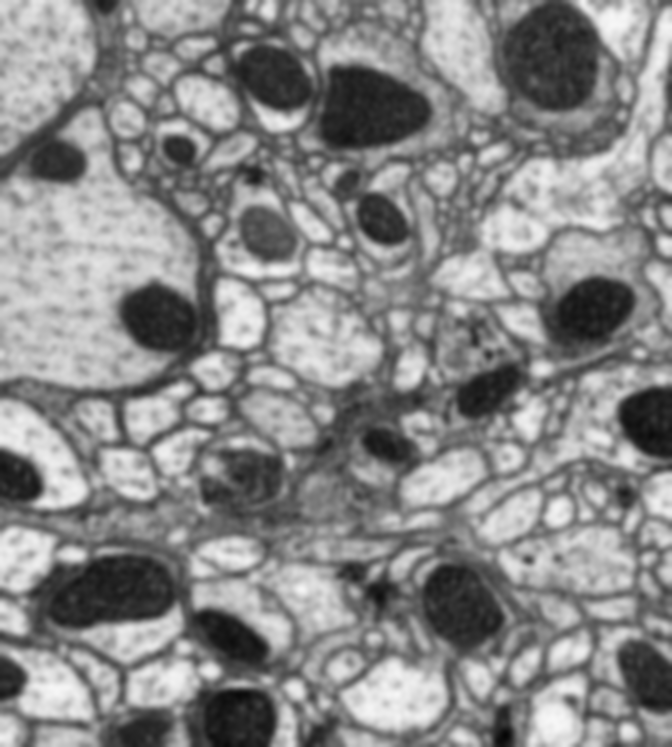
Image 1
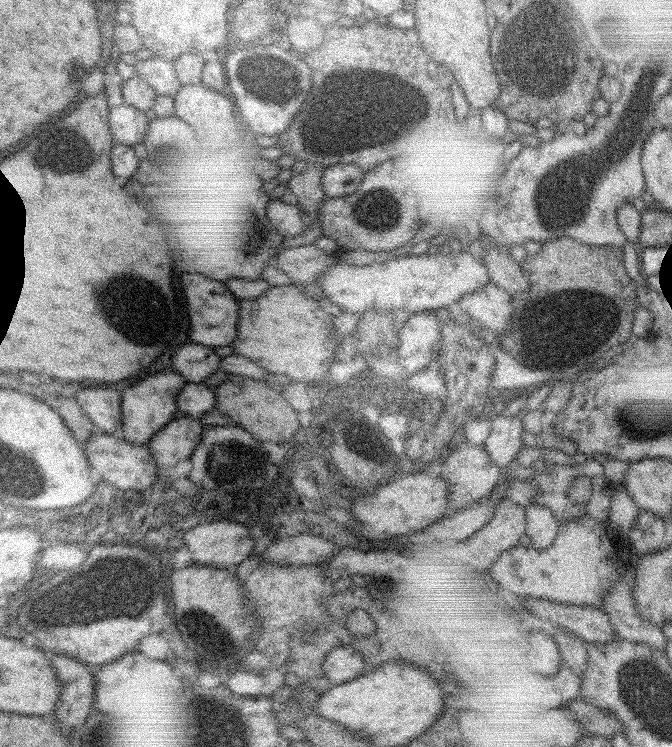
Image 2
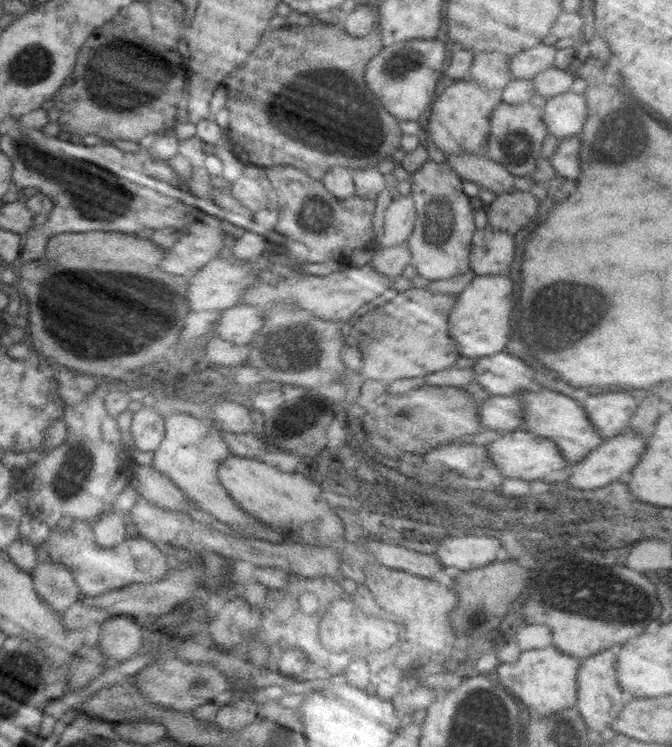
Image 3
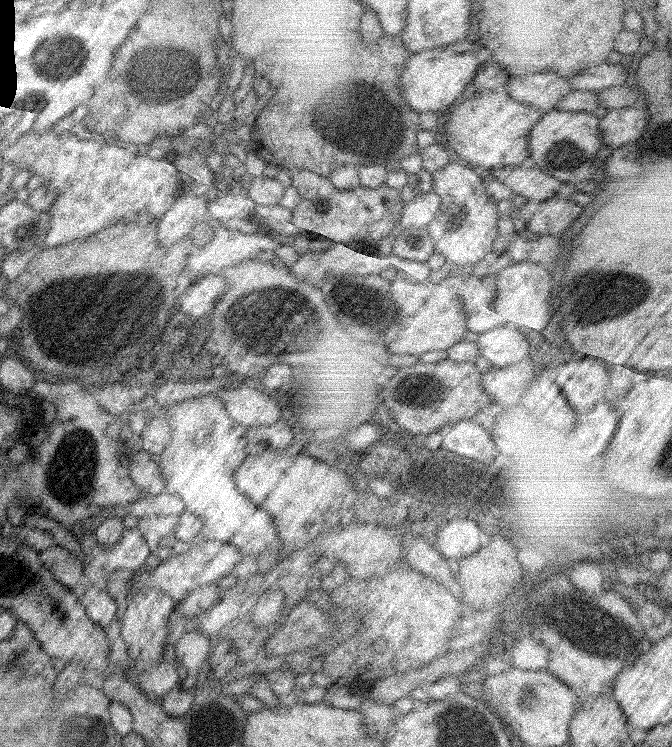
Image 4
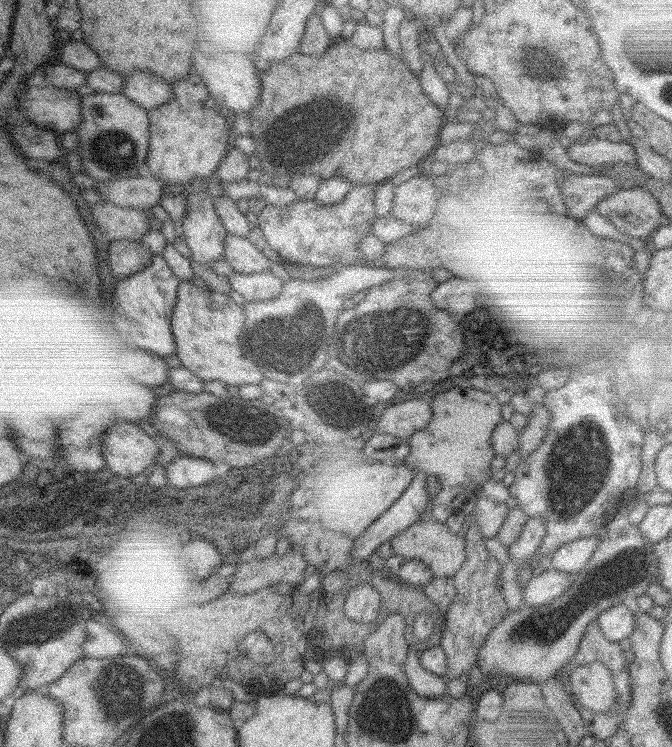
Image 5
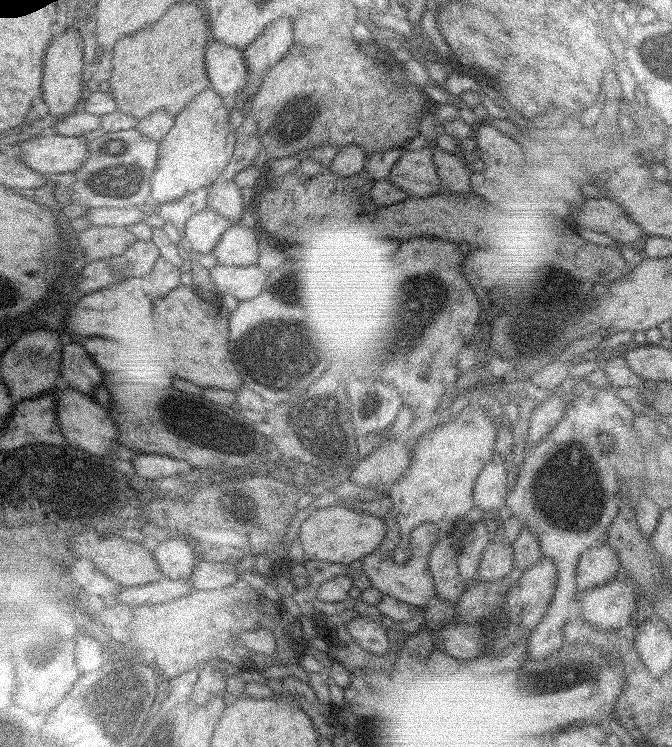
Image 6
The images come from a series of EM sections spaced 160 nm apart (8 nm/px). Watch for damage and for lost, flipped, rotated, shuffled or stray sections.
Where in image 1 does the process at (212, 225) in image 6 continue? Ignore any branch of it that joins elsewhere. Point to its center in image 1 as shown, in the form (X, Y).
(259, 244)

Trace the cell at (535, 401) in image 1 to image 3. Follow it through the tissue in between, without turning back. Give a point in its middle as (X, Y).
(147, 427)

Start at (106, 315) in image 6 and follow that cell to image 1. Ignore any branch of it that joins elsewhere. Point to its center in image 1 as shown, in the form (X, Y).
(241, 317)

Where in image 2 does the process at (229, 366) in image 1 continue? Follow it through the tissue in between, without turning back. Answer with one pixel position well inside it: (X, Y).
(193, 362)

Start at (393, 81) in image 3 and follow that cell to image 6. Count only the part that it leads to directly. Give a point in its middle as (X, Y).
(225, 68)

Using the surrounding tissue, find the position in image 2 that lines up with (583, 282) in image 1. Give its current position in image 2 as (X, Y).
(580, 295)

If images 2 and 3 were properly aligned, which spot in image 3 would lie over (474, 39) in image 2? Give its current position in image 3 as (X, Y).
(196, 56)

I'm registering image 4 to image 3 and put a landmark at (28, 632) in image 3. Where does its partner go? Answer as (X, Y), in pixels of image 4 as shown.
(32, 613)

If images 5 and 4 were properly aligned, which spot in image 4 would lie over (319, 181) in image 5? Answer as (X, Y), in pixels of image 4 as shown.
(357, 167)

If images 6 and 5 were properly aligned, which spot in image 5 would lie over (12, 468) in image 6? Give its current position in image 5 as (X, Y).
(31, 487)

